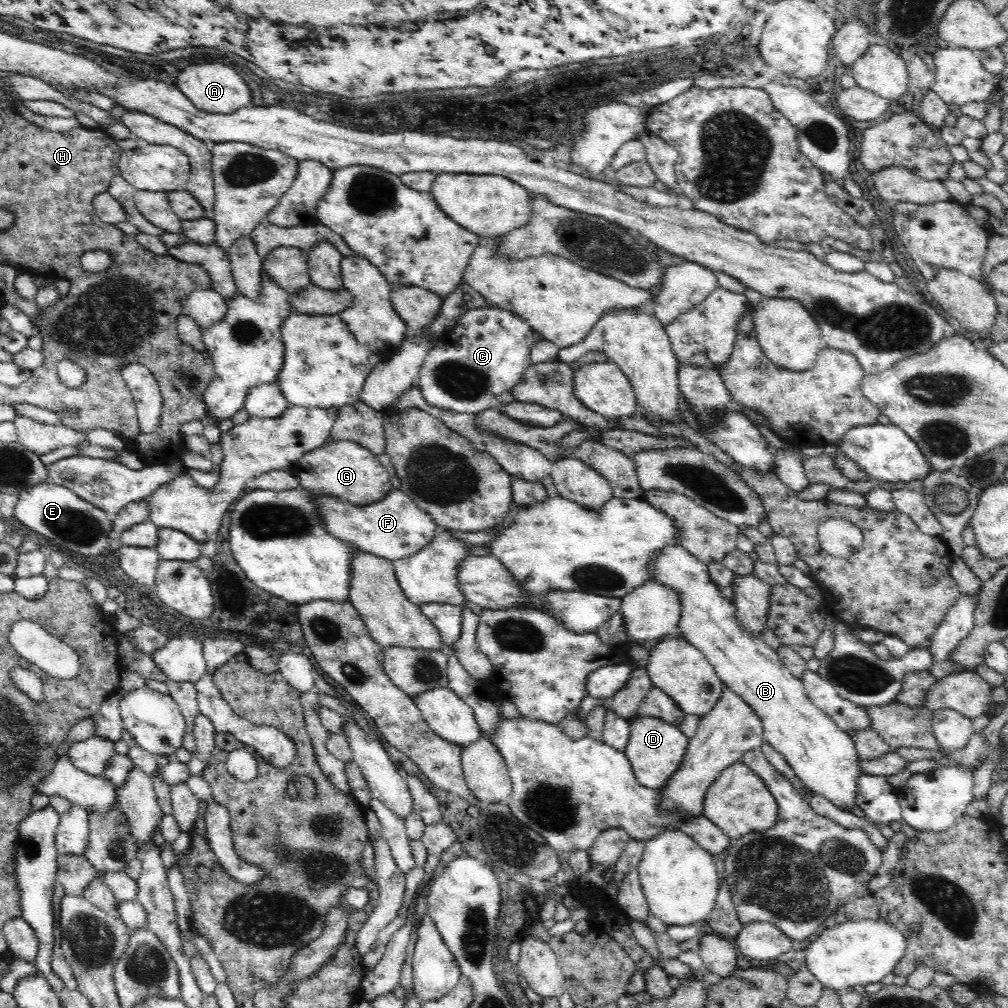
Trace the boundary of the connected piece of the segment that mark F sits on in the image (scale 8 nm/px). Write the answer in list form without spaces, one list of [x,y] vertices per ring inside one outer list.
[[[310,489],[307,491],[311,494],[315,513],[322,521],[322,527],[328,535],[337,538],[340,542],[353,544],[361,551],[391,561],[414,556],[424,546],[430,544],[438,532],[432,516],[420,510],[401,489],[392,489],[383,499],[367,505],[350,503],[345,498],[328,495],[328,493],[318,493]]]

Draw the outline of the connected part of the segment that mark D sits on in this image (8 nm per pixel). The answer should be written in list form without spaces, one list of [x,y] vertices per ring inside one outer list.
[[[636,712],[629,721],[630,736],[623,751],[631,762],[637,782],[644,785],[644,788],[661,789],[668,777],[679,768],[689,745],[689,738],[677,725],[660,717]]]

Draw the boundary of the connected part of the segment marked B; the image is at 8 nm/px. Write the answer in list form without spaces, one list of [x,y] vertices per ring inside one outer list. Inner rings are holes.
[[[666,543],[651,556],[649,563],[649,578],[647,582],[655,582],[664,588],[669,588],[677,594],[680,601],[681,615],[677,624],[678,633],[706,656],[718,678],[734,694],[738,695],[752,712],[761,720],[763,739],[772,745],[792,767],[792,770],[802,779],[802,782],[816,794],[826,797],[840,808],[855,805],[855,790],[857,776],[862,775],[859,769],[859,756],[850,735],[820,710],[808,696],[806,687],[800,677],[794,676],[777,652],[761,637],[760,634],[746,629],[738,619],[738,607],[733,601],[722,595],[722,590],[716,581],[710,577],[708,564],[690,553],[680,543]]]

